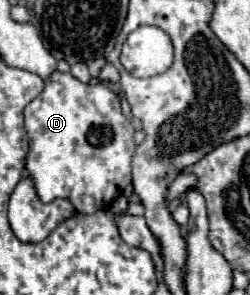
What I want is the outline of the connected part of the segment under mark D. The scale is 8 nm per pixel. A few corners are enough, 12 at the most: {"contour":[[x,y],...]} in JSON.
{"contour":[[54,71],[24,109],[42,203],[108,209],[134,127],[116,93]]}

